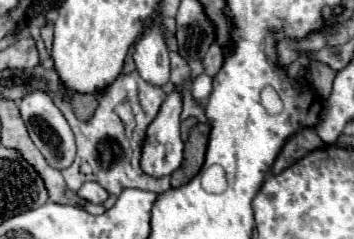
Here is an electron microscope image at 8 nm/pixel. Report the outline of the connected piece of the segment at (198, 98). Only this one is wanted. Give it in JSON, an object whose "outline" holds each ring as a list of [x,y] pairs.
{"outline":[[[200,73],[194,81],[192,81],[192,97],[198,105],[204,105],[208,101],[208,95],[212,91],[212,79],[206,73]]]}

